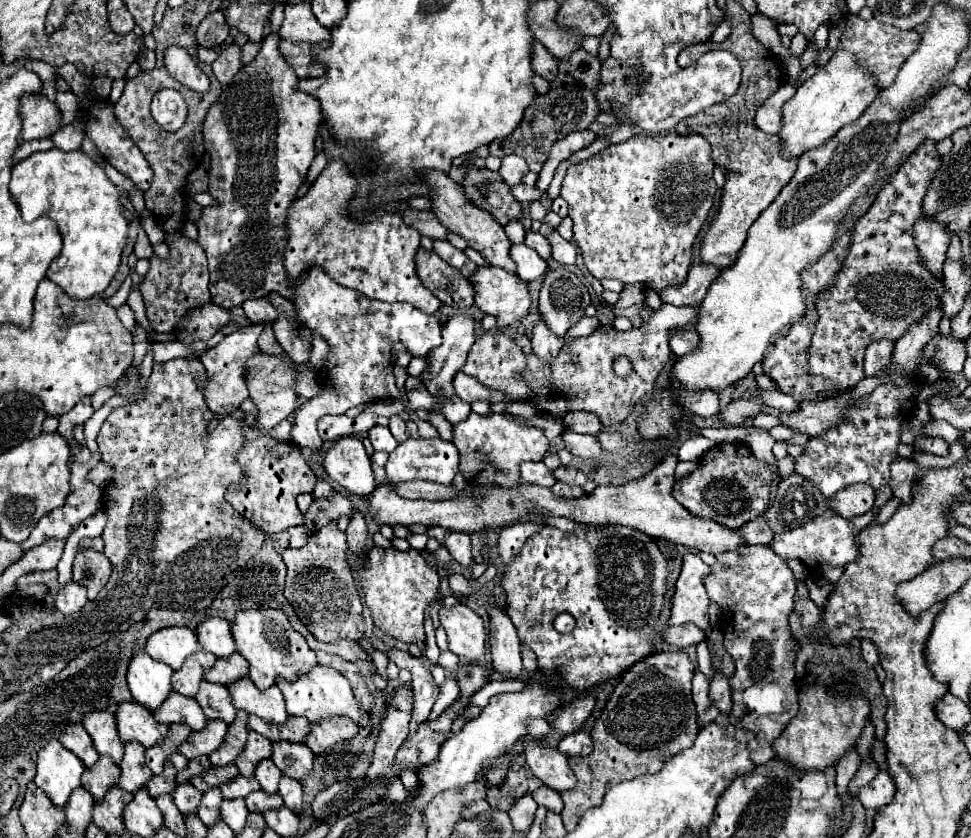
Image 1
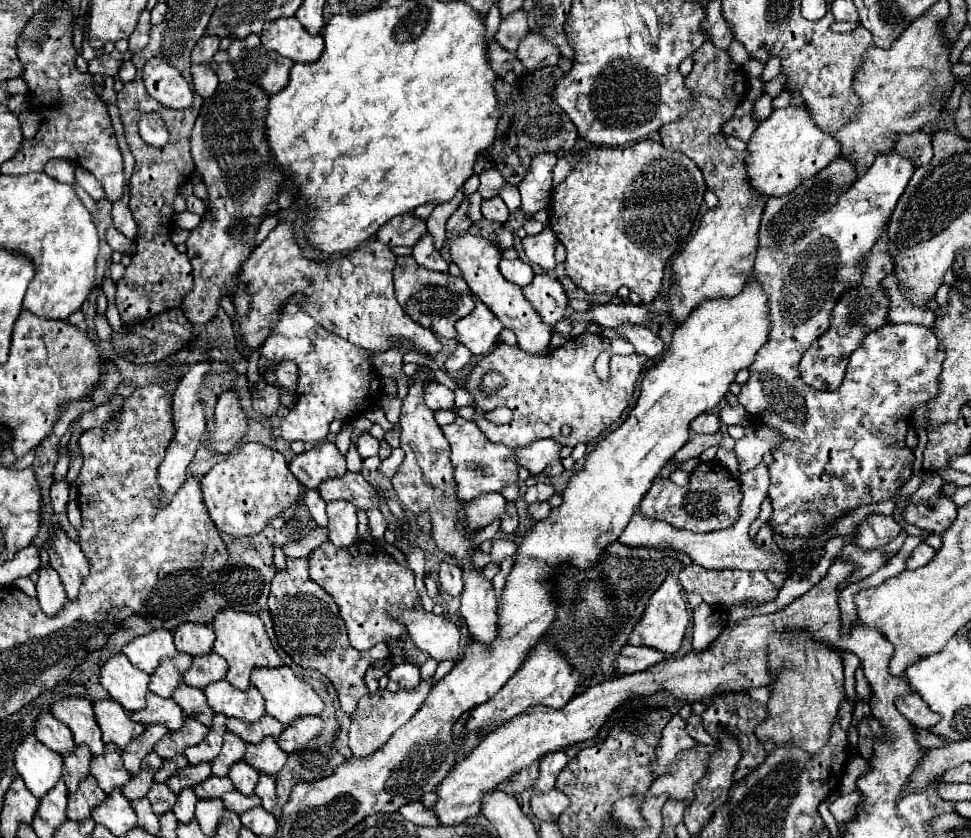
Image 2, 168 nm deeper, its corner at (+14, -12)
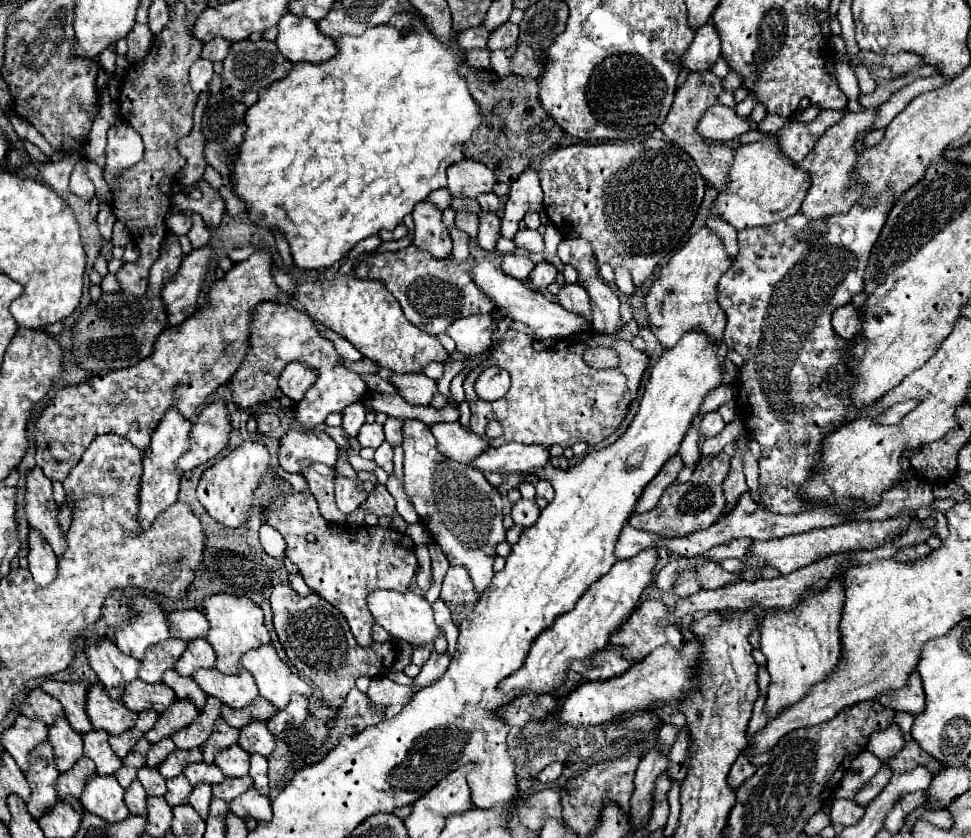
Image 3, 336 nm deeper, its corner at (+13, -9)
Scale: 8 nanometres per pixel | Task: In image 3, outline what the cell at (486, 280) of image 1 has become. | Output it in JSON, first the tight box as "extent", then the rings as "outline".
{"extent":[447,315,495,357],"outline":[[[471,315],[457,319],[447,329],[447,335],[457,343],[457,351],[467,357],[487,351],[491,345],[491,335],[495,329],[495,317],[491,315]]]}

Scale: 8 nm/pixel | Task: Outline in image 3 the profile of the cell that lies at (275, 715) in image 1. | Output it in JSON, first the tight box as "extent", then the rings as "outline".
{"extent":[193,669,257,709],"outline":[[[199,669],[193,675],[195,683],[211,697],[217,697],[221,703],[243,709],[249,707],[257,697],[257,683],[249,671],[241,671],[239,675],[223,675],[215,669]]]}

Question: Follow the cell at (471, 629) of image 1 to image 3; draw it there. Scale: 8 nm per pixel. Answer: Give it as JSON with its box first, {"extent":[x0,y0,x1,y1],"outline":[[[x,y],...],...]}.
{"extent":[367,591,445,647],"outline":[[[373,591],[367,597],[367,605],[371,615],[375,617],[375,621],[389,631],[393,637],[399,637],[407,643],[411,643],[413,647],[423,647],[433,643],[437,637],[441,637],[445,631],[435,623],[433,619],[433,609],[427,603],[425,597],[419,597],[411,591],[407,593],[399,593],[399,591]]]}

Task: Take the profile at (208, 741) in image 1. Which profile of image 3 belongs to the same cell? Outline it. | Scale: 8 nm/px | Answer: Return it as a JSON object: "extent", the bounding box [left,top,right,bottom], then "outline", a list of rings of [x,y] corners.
{"extent":[145,699,199,743],"outline":[[[177,699],[165,713],[159,715],[155,727],[151,731],[147,731],[145,739],[149,743],[157,743],[165,737],[171,737],[175,731],[189,727],[191,723],[195,723],[197,717],[199,717],[199,711],[195,709],[195,705],[191,701],[179,701]]]}

